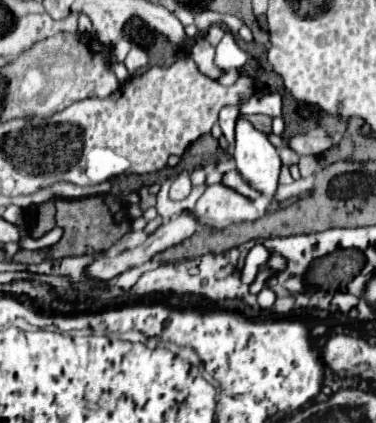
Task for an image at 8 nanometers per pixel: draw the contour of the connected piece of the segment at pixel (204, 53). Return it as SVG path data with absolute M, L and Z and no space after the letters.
M198 39L190 51L192 59L196 61L198 69L208 75L210 79L218 79L220 77L220 69L214 65L214 47L206 41L206 39Z

